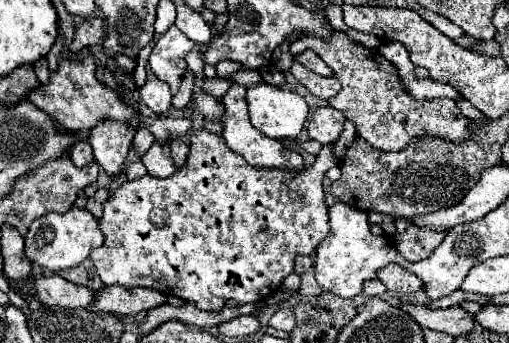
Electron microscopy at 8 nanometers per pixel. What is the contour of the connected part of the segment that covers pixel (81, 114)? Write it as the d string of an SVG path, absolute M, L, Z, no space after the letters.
M59 57L57 69L51 73L49 83L41 85L33 91L27 93L27 97L45 113L49 113L63 129L69 131L83 131L91 129L97 125L99 119L111 117L111 119L131 119L133 111L119 99L117 91L107 89L103 83L97 81L95 77L95 59L85 57L83 61L79 59L67 59Z

